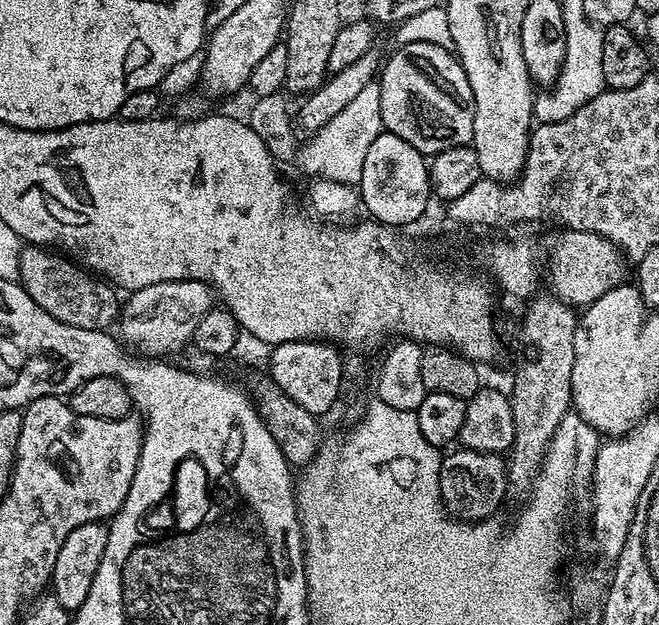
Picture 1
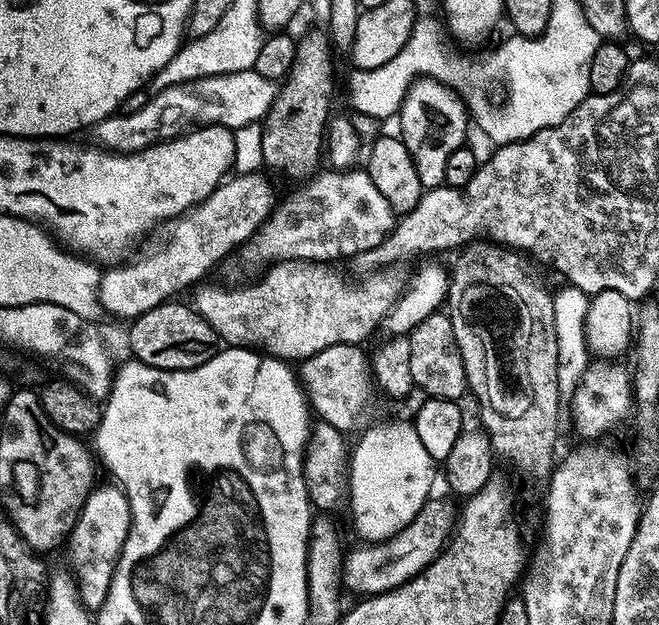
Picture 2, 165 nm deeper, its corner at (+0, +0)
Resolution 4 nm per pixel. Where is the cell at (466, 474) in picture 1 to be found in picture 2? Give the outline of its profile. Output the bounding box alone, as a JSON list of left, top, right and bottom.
[344,498,458,598]

